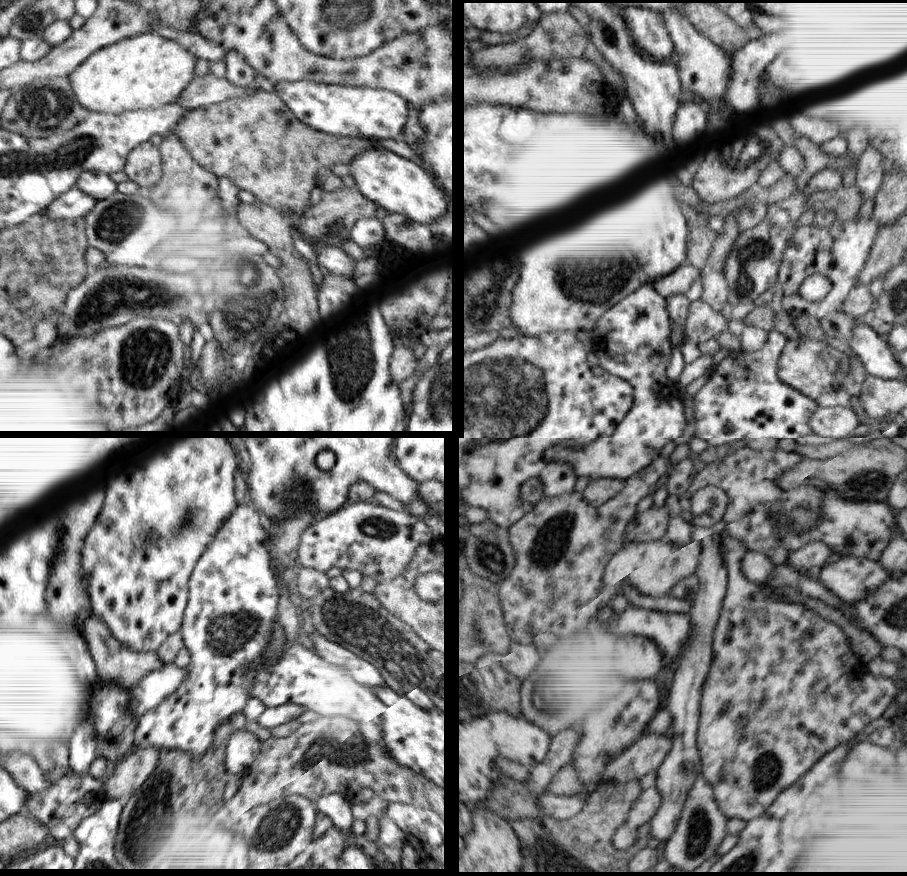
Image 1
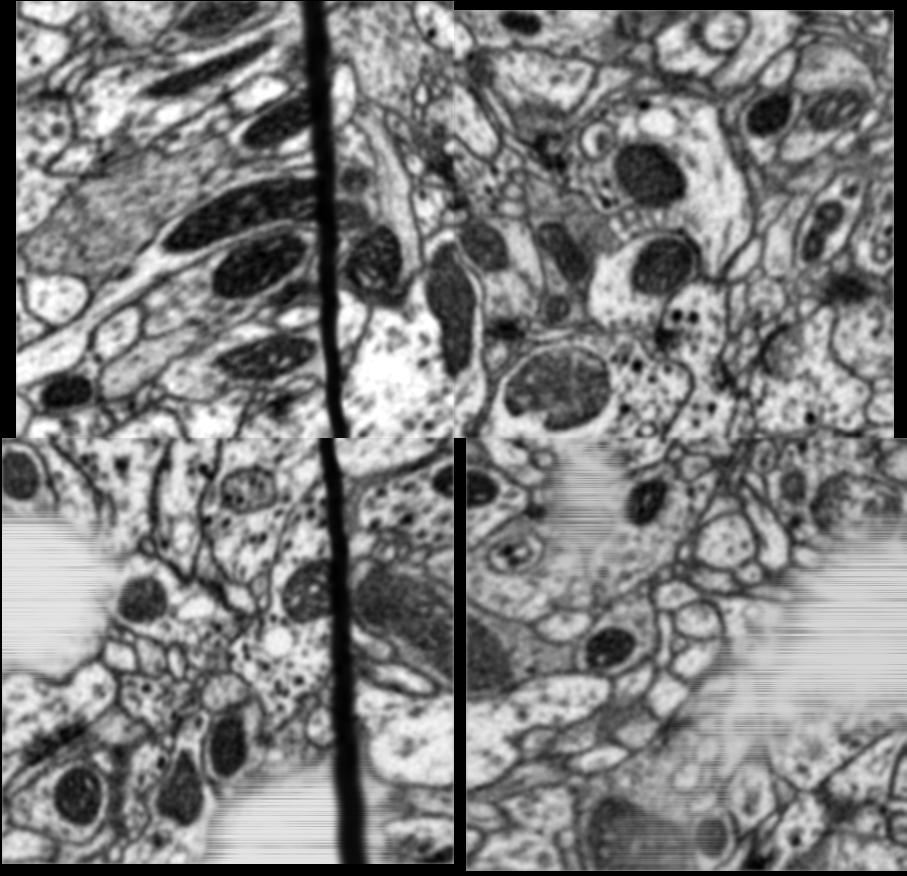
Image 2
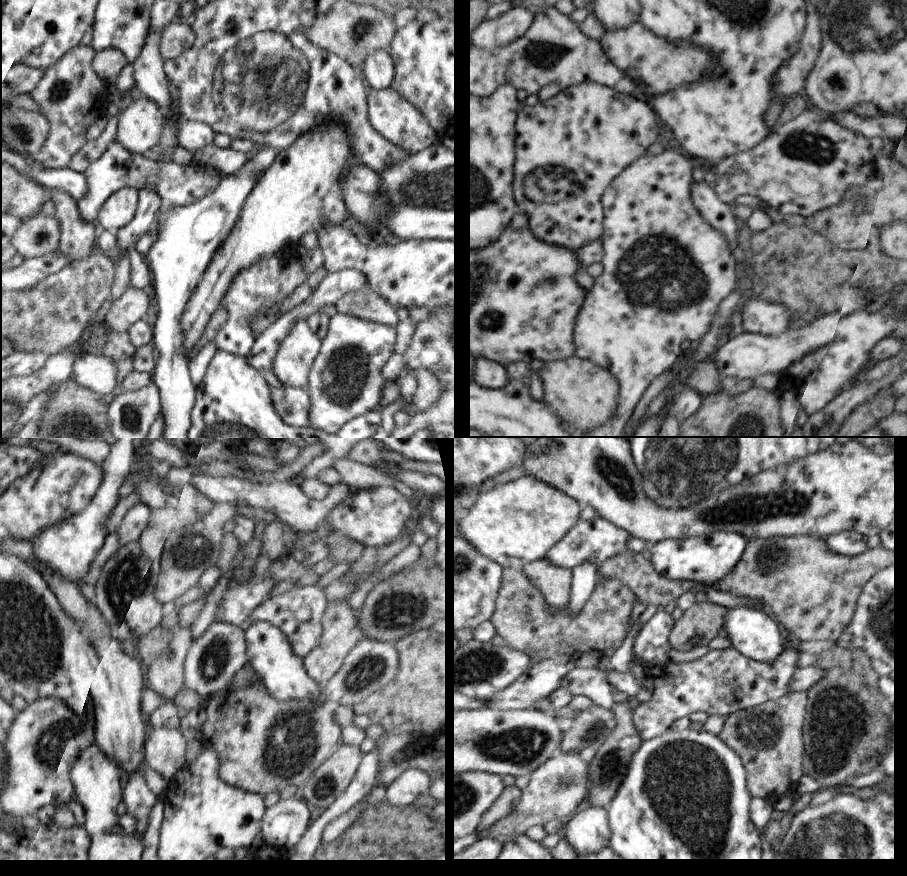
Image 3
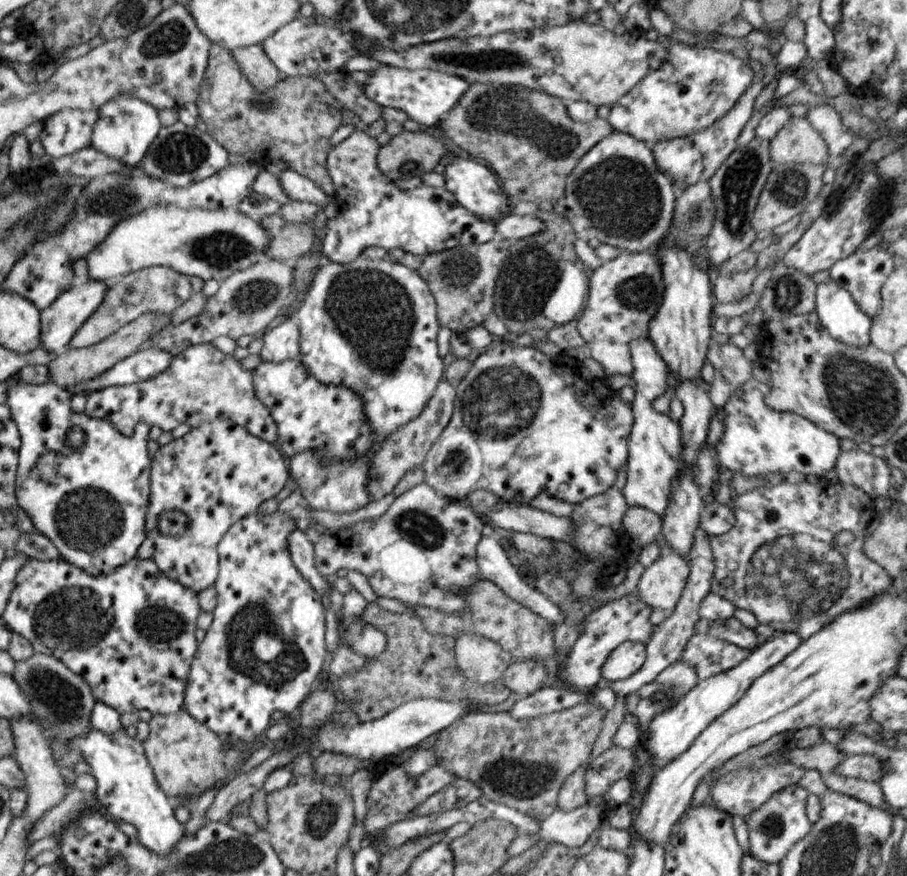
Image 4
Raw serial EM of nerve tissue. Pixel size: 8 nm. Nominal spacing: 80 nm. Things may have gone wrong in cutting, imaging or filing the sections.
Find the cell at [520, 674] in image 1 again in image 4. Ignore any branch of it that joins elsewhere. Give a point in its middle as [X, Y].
[484, 662]

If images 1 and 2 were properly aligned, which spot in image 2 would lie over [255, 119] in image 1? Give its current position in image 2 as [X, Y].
[381, 17]

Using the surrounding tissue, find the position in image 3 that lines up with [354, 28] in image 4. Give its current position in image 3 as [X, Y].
[641, 511]

